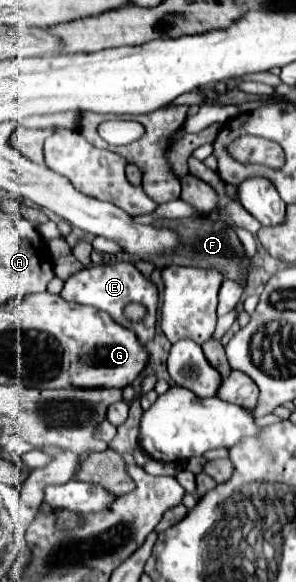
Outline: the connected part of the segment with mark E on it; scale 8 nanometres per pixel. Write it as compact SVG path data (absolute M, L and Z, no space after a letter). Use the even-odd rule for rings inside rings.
M119 261L119 263L109 263L109 265L93 265L77 271L65 281L65 287L61 291L61 297L69 303L79 303L79 305L91 305L97 309L107 311L119 325L135 331L141 339L141 343L147 343L155 335L155 323L157 323L157 303L159 303L159 293L157 287L135 269L135 265ZM129 303L139 303L147 309L145 317L137 323L131 323L125 317L125 307Z

